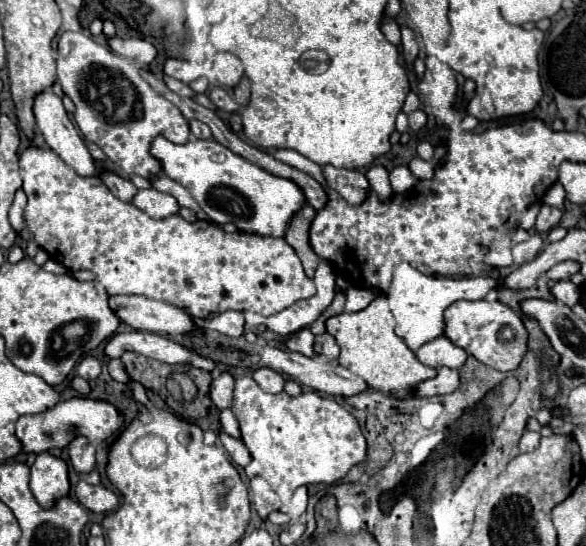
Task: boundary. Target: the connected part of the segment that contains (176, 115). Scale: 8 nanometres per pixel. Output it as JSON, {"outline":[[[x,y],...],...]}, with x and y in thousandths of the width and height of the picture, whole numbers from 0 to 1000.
{"outline":[[[142,59],[104,62],[97,81],[97,147],[128,187],[128,223],[138,245],[162,260],[217,319],[265,326],[275,315],[275,297],[254,278],[265,249],[278,245],[299,264],[323,256],[323,223],[305,198],[265,168],[224,110],[166,81]]]}

